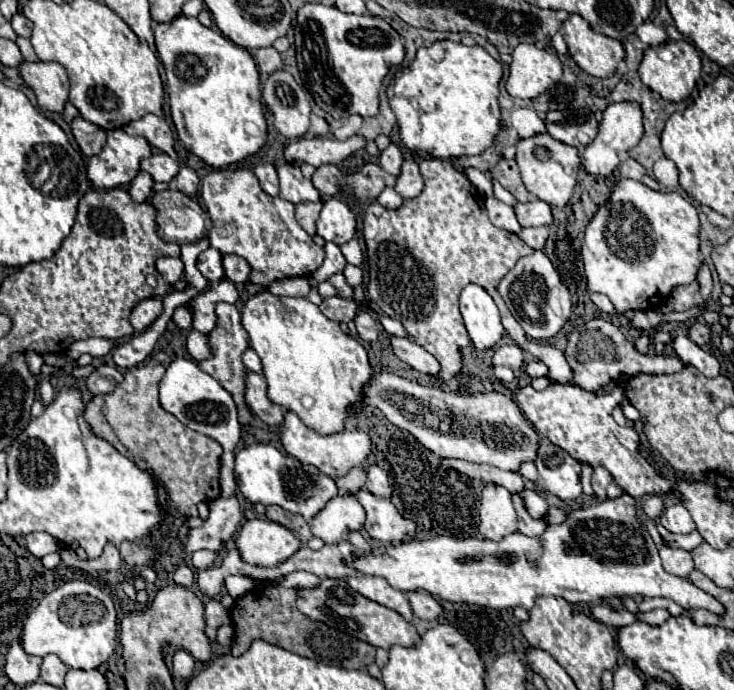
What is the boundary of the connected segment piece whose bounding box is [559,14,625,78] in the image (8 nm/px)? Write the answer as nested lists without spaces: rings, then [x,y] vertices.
[[[569,14],[559,32],[577,66],[595,78],[609,78],[625,58],[625,48],[619,40],[595,32],[577,14]]]

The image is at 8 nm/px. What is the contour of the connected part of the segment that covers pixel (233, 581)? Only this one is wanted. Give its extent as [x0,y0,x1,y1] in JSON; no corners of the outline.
[225,576,253,600]

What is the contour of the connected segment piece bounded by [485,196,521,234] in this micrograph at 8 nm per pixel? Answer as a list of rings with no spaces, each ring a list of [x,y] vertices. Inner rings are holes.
[[[489,196],[489,198],[485,198],[485,208],[487,208],[487,212],[489,212],[491,222],[493,222],[497,228],[507,230],[507,232],[513,232],[513,234],[519,234],[521,226],[519,226],[519,222],[517,222],[515,212],[513,212],[511,206],[499,202],[495,196]]]

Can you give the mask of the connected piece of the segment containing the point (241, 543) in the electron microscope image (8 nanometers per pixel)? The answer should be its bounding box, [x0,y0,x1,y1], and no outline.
[235,518,299,568]

